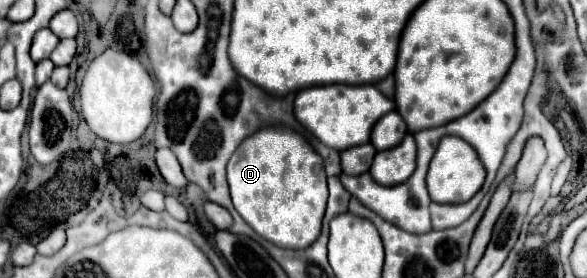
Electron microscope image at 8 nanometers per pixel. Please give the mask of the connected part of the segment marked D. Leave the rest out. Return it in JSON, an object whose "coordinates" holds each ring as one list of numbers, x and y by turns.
{"coordinates":[[265,127,253,137,247,137,233,153,227,165,227,181,231,187,231,199,243,221,263,239,281,249,305,249,321,233,321,221,327,207,327,175,321,157,313,147,289,127]]}

